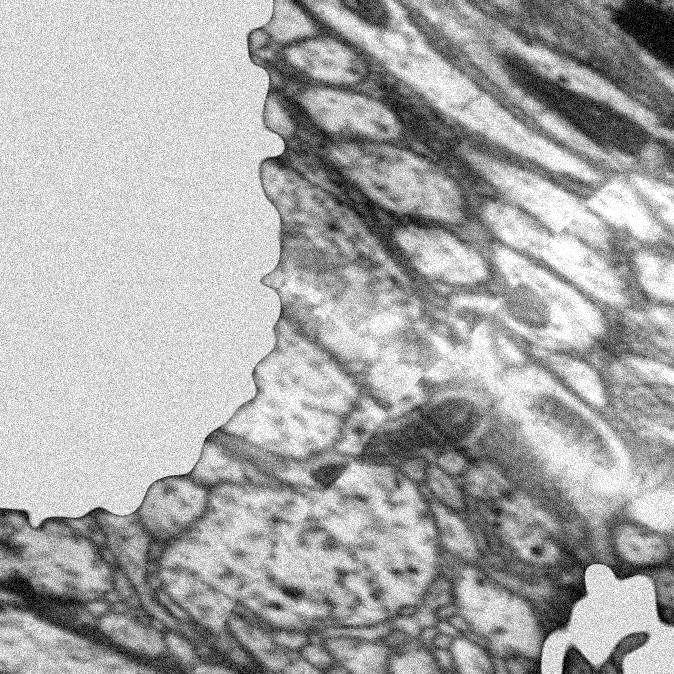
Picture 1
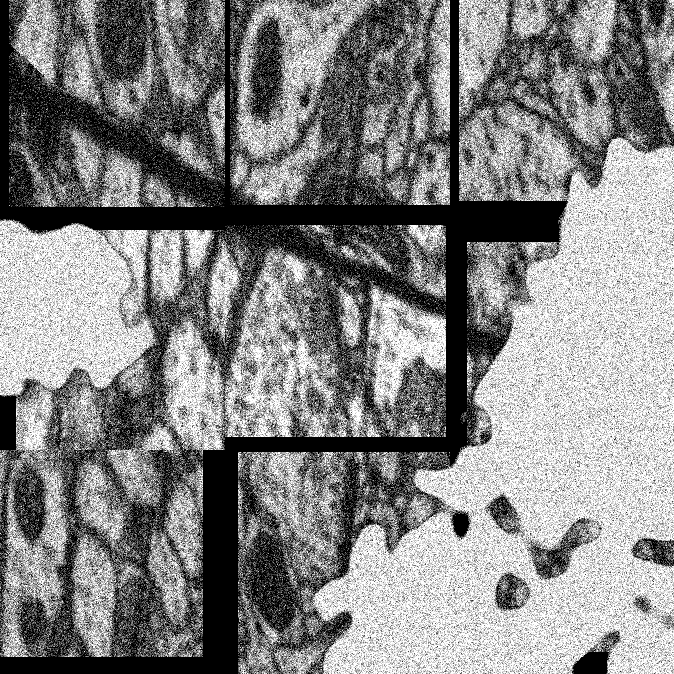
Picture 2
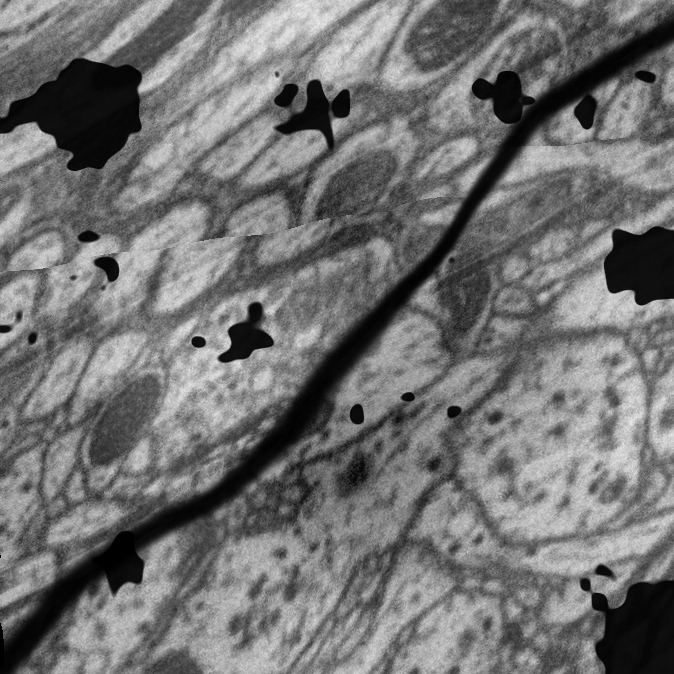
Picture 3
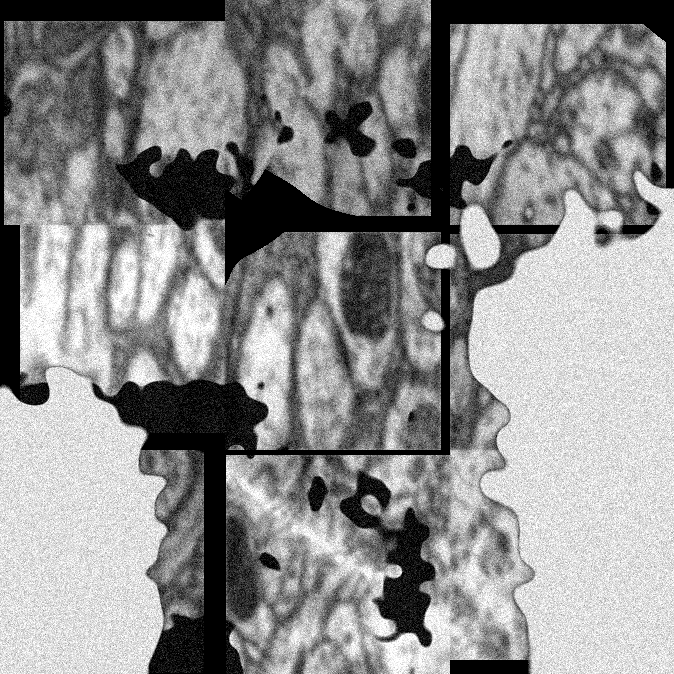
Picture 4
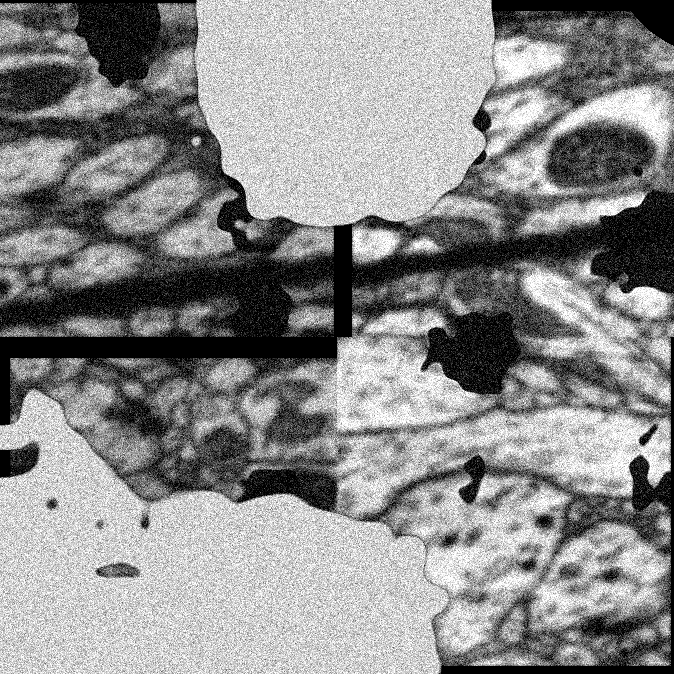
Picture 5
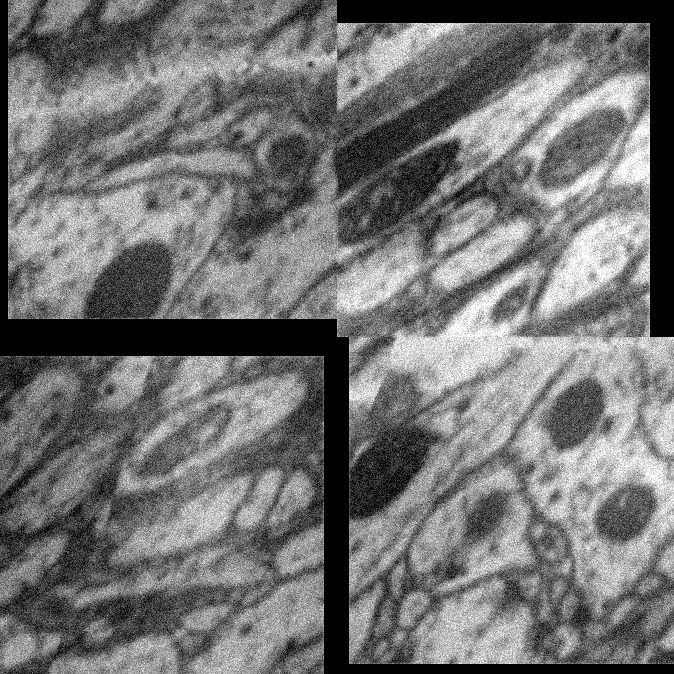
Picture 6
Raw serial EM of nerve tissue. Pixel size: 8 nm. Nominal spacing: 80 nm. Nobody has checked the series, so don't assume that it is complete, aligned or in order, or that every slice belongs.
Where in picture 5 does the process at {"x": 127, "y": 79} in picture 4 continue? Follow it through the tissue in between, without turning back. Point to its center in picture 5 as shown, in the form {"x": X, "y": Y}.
{"x": 412, "y": 322}

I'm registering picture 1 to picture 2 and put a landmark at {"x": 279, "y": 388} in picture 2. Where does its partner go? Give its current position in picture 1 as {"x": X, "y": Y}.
{"x": 306, "y": 243}

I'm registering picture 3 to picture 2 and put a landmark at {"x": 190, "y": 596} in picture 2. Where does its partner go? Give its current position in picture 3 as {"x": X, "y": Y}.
{"x": 71, "y": 397}

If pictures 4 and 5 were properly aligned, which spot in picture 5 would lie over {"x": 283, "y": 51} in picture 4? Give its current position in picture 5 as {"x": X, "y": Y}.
{"x": 176, "y": 148}

